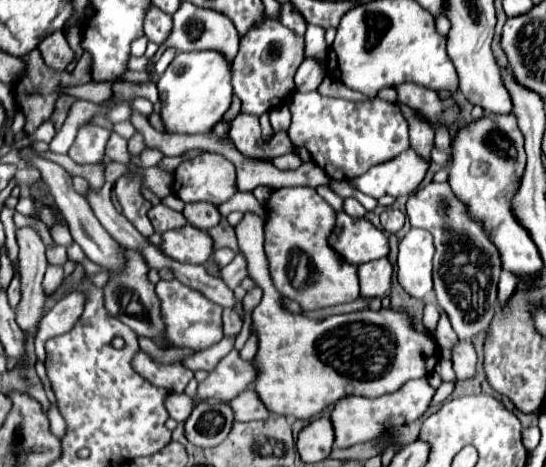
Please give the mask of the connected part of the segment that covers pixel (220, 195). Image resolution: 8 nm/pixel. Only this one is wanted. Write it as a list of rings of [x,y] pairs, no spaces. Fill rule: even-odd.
[[[200,153],[200,157],[186,159],[176,167],[176,195],[184,195],[184,203],[210,201],[220,205],[236,193],[236,171],[234,165],[218,153]]]

